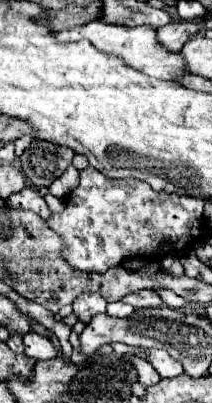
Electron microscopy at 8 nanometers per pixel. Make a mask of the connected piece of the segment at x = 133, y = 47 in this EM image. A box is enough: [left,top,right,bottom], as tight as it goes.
[53,21,185,79]

